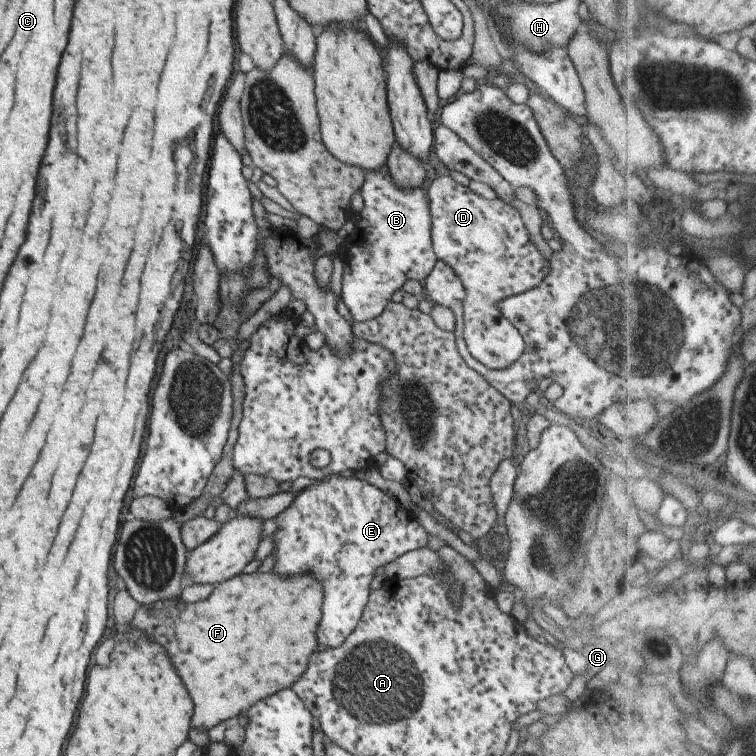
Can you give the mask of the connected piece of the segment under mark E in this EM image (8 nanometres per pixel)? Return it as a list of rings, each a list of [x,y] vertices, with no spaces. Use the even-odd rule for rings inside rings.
[[[328,474],[321,478],[324,482],[306,487],[294,502],[275,518],[278,531],[273,534],[275,549],[270,554],[276,554],[278,558],[273,573],[289,577],[308,573],[322,583],[325,597],[317,639],[319,644],[326,644],[331,648],[338,648],[356,628],[371,595],[370,582],[374,580],[376,570],[407,552],[426,547],[428,540],[427,530],[394,498],[367,481],[356,477],[346,479],[338,476]]]

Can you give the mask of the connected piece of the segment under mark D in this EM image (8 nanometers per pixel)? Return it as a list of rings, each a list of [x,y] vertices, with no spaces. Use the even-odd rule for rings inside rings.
[[[450,175],[441,176],[432,182],[428,189],[428,198],[430,203],[431,217],[433,218],[431,237],[434,252],[436,253],[438,260],[445,262],[448,264],[448,266],[450,266],[450,268],[452,268],[452,270],[456,273],[456,276],[458,276],[458,278],[460,278],[462,281],[462,284],[465,288],[466,296],[465,302],[463,304],[463,323],[465,324],[465,329],[463,335],[465,336],[465,344],[467,345],[467,349],[470,351],[470,354],[472,354],[472,356],[476,358],[478,362],[481,362],[484,366],[494,370],[505,369],[507,366],[511,366],[511,364],[514,364],[517,360],[520,360],[520,357],[524,354],[525,351],[525,340],[523,339],[523,336],[520,334],[520,332],[518,332],[518,329],[516,329],[515,326],[505,318],[505,316],[497,309],[495,304],[498,301],[508,298],[509,296],[523,293],[524,291],[533,289],[535,286],[538,286],[551,271],[550,258],[547,259],[541,253],[541,250],[532,242],[530,233],[527,231],[526,225],[522,220],[519,210],[516,209],[512,204],[503,201],[501,198],[497,197],[496,199],[489,201],[480,195],[476,195],[476,193],[474,193],[467,186],[457,183],[454,181],[454,179],[452,179],[452,177],[450,177]]]

